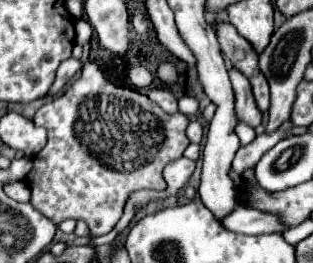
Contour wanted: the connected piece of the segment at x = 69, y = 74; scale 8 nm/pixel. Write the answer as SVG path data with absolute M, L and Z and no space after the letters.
M66 59L66 61L62 61L60 63L60 67L58 67L58 75L56 75L56 81L52 83L52 87L50 87L50 91L48 91L48 95L56 95L58 91L62 91L64 89L64 85L80 71L80 67L82 67L82 61L78 61L78 59Z

